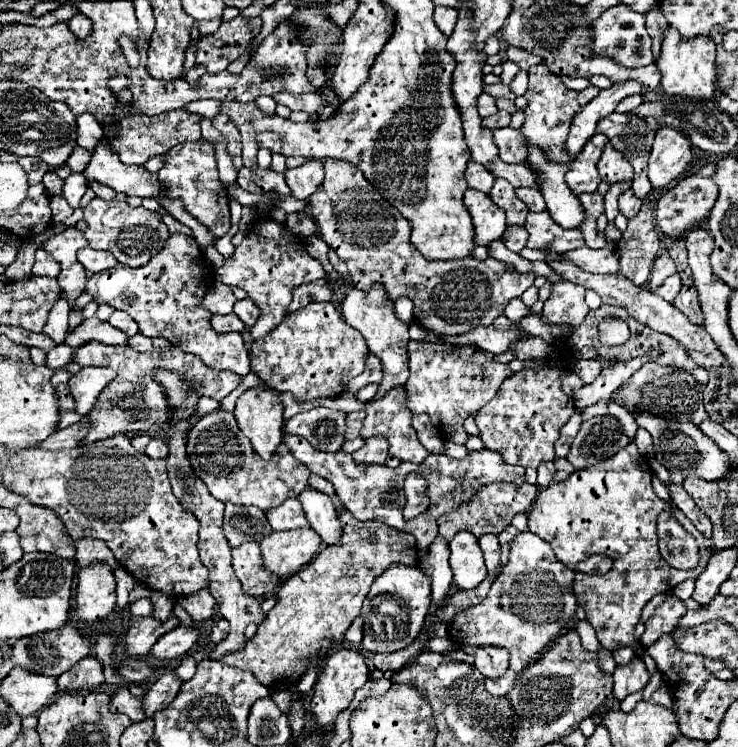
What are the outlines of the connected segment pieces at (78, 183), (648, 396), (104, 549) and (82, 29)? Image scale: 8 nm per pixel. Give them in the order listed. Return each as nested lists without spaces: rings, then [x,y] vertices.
[[[72,173],[72,175],[64,181],[64,191],[62,191],[62,195],[66,197],[66,201],[68,201],[72,207],[78,207],[78,205],[80,205],[80,199],[82,199],[82,195],[84,195],[84,191],[86,191],[86,187],[88,187],[88,183],[86,183],[84,175],[82,175],[82,173]]]
[[[644,363],[622,387],[618,387],[612,397],[614,403],[624,407],[630,413],[656,413],[658,417],[672,417],[672,421],[688,419],[694,425],[700,425],[708,419],[708,413],[702,403],[702,387],[686,371],[674,367],[662,367],[656,363]]]
[[[82,539],[80,543],[76,541],[76,555],[78,555],[76,561],[78,561],[80,567],[86,567],[86,565],[90,565],[95,561],[106,562],[110,566],[116,567],[115,558],[113,561],[113,554],[108,553],[108,551],[110,549],[104,541],[96,541],[96,539]]]
[[[76,13],[70,21],[68,21],[68,27],[72,29],[72,33],[76,37],[86,37],[90,31],[92,31],[92,21],[88,21],[88,17],[84,17],[82,13]]]

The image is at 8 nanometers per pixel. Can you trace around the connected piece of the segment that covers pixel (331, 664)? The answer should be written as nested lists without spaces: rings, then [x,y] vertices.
[[[338,649],[338,651],[332,651],[328,657],[324,657],[324,665],[322,665],[318,681],[314,685],[314,693],[312,693],[312,701],[310,701],[312,713],[316,715],[316,723],[324,731],[334,729],[334,719],[338,717],[338,713],[350,705],[356,689],[360,689],[368,679],[370,679],[370,669],[368,669],[366,657],[360,651]]]

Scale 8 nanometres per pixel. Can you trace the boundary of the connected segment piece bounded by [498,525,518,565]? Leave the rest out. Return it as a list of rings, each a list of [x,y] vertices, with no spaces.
[[[508,525],[500,535],[498,535],[498,539],[500,539],[500,545],[502,545],[502,565],[506,563],[506,559],[508,559],[508,543],[516,537],[516,529],[512,527],[512,525]]]

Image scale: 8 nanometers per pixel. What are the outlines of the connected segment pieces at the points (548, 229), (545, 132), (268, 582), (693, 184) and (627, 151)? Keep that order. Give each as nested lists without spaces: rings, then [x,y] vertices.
[[[530,212],[526,229],[530,233],[528,247],[550,249],[554,253],[566,253],[584,245],[580,229],[560,229],[560,225],[549,216],[549,212]]]
[[[534,65],[530,67],[528,73],[530,73],[530,83],[528,83],[528,91],[524,93],[524,97],[528,99],[528,105],[524,107],[526,121],[520,127],[520,131],[534,147],[538,147],[546,155],[548,161],[568,165],[574,161],[574,157],[566,153],[566,137],[570,133],[572,119],[582,109],[582,105],[578,103],[574,91],[566,89],[564,83],[554,73],[548,73],[546,65]]]
[[[244,543],[240,547],[232,549],[232,565],[236,569],[236,575],[242,583],[244,593],[252,597],[264,597],[274,593],[278,581],[278,575],[268,573],[262,565],[262,555],[258,543]]]
[[[708,165],[684,179],[678,181],[676,187],[672,187],[656,205],[656,223],[662,229],[662,233],[670,239],[682,239],[688,231],[702,225],[702,221],[708,217],[710,209],[714,207],[714,201],[718,197],[718,187],[712,183],[710,175],[714,173],[714,167]]]
[[[610,113],[608,117],[600,119],[596,125],[596,133],[604,133],[612,147],[624,157],[628,157],[632,169],[634,169],[634,181],[632,191],[636,197],[646,197],[650,187],[646,167],[648,167],[648,155],[654,141],[656,131],[648,129],[648,123],[644,123],[644,117],[628,115],[628,113]]]

